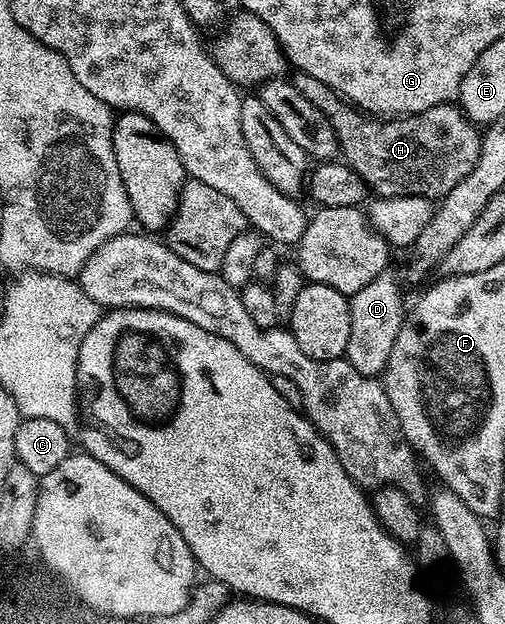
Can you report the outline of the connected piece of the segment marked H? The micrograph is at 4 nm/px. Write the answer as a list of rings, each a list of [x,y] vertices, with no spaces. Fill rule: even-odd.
[[[296,71],[290,82],[328,120],[336,132],[342,159],[367,183],[376,197],[424,196],[439,202],[477,166],[481,132],[454,103],[402,118],[363,118],[360,109],[344,100],[321,78]]]

